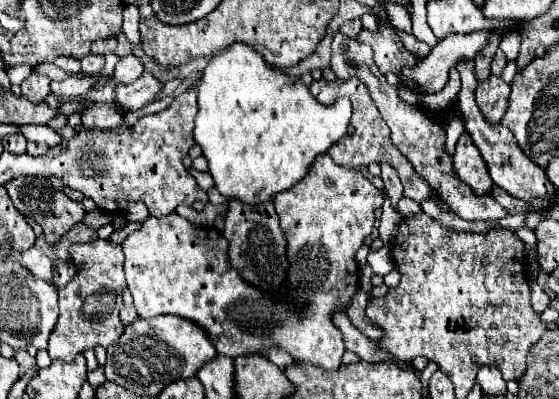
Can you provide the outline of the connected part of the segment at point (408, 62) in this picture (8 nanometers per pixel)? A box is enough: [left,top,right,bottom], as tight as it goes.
[357,19,423,75]

